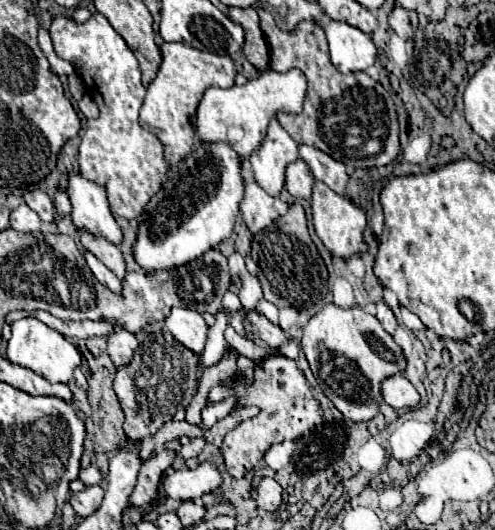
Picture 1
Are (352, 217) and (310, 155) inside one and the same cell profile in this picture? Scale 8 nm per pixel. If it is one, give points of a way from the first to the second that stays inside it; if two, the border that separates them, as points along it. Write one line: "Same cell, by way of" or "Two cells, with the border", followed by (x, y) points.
Two cells, with the border (316, 181), (322, 181), (339, 195), (347, 195)

